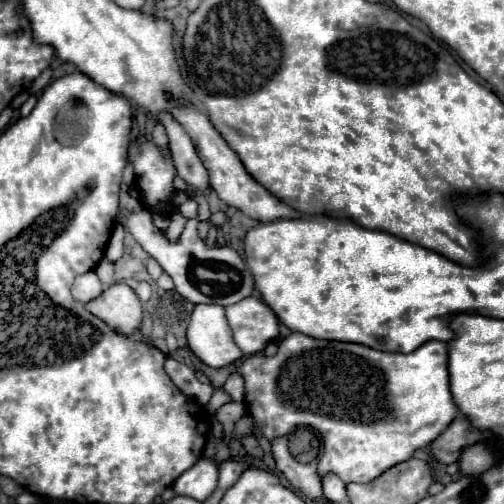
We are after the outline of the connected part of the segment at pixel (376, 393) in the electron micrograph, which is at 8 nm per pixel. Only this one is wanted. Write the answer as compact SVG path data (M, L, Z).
M294 332L280 342L280 350L274 356L254 354L236 372L244 378L244 402L256 424L256 432L272 442L292 434L298 426L322 430L324 452L318 458L318 474L324 478L328 472L334 472L346 484L368 484L388 468L410 460L416 450L436 440L458 414L448 386L448 350L444 342L436 340L422 344L410 354L394 354L362 344L316 340Z

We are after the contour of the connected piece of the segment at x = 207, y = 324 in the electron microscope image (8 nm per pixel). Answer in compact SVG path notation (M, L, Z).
M198 304L188 322L188 346L190 350L212 368L228 366L242 358L240 348L232 340L230 326L222 306Z

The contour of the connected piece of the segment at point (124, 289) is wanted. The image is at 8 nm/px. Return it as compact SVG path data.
M114 284L106 288L96 300L86 304L86 310L124 336L138 332L144 316L140 298L126 284Z

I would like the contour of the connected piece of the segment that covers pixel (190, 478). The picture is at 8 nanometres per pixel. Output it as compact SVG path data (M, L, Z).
M200 458L190 470L186 470L176 482L174 492L180 496L190 496L198 502L204 502L218 484L218 470L216 462L208 458Z

